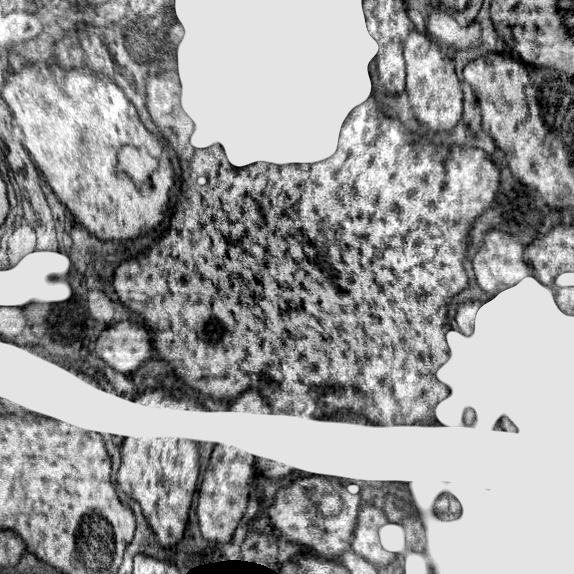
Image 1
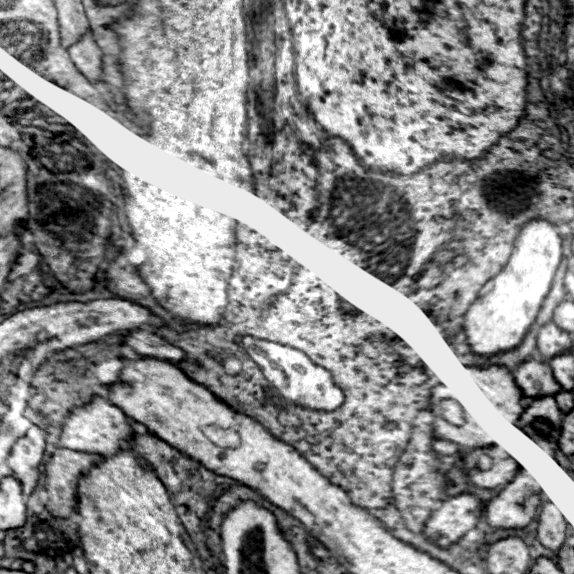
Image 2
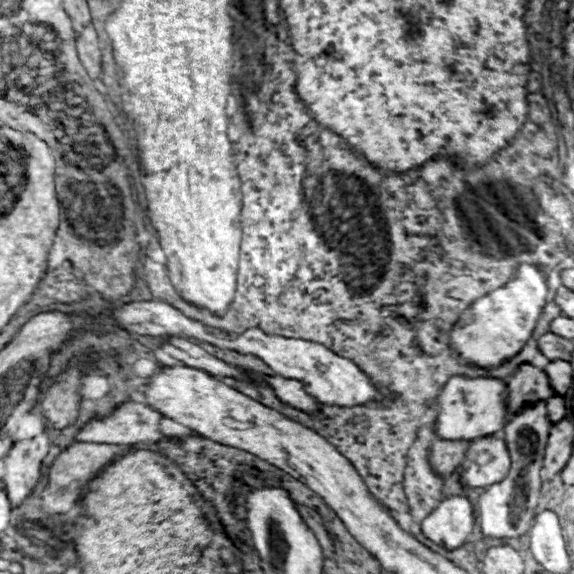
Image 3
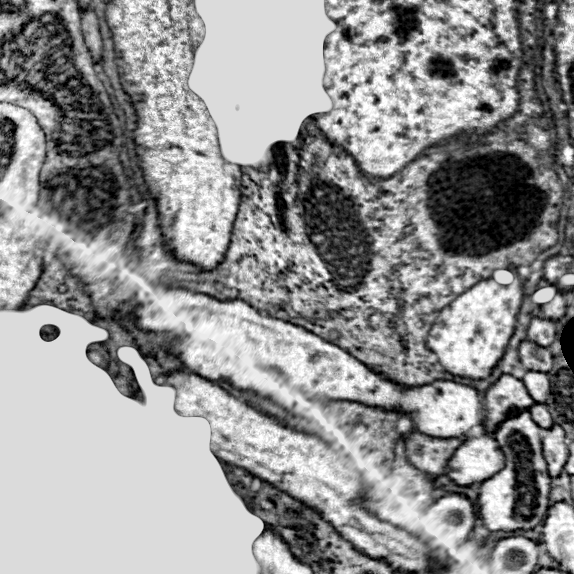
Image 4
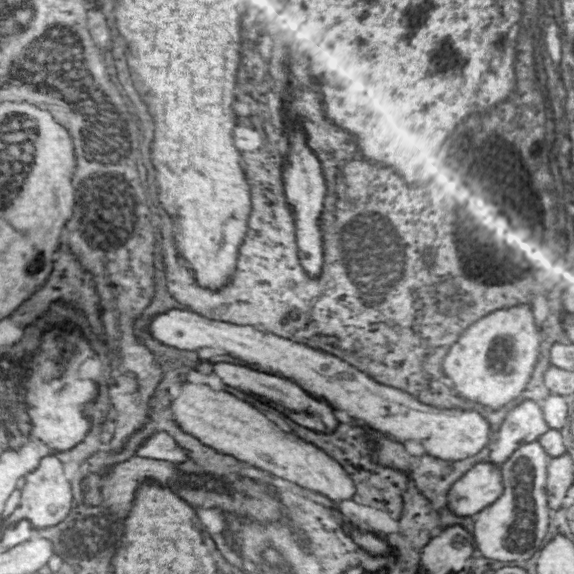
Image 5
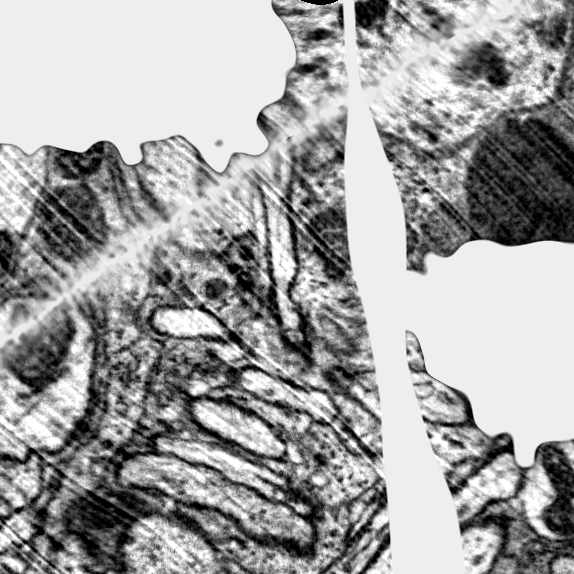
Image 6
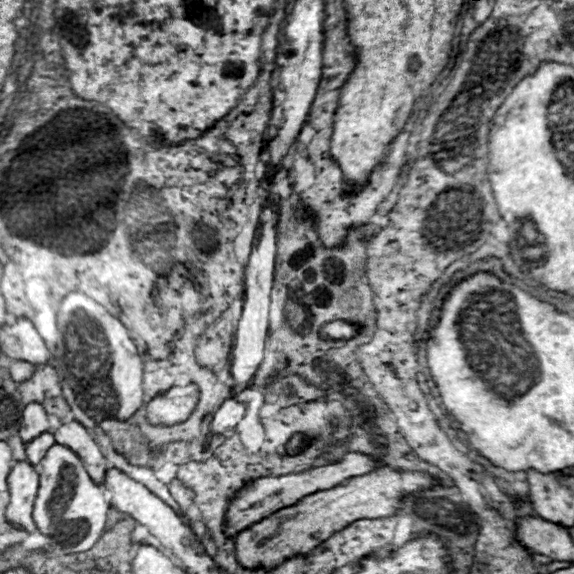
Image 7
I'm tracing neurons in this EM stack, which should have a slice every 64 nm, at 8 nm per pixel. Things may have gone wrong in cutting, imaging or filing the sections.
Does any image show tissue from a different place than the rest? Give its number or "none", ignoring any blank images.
1

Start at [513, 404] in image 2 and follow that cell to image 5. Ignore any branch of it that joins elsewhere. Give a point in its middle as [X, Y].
[444, 434]

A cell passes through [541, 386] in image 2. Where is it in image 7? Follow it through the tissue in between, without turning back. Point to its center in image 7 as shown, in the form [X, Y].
[74, 436]

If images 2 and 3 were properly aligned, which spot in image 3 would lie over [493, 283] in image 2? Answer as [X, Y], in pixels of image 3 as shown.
[480, 301]

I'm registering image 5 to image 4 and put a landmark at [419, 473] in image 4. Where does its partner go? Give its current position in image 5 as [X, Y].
[431, 496]

